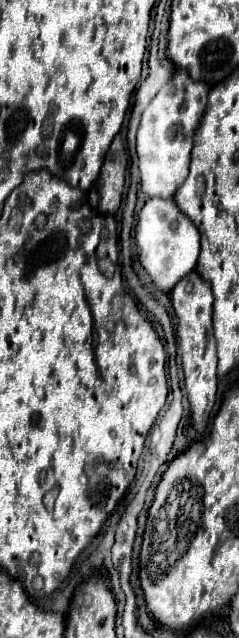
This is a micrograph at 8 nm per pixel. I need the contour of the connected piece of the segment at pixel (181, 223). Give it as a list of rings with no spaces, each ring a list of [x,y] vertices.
[[[147,199],[145,207],[139,213],[137,223],[137,251],[141,257],[141,265],[151,275],[153,283],[161,291],[171,291],[175,283],[191,273],[197,265],[199,255],[199,231],[195,225],[179,211],[173,199]]]

